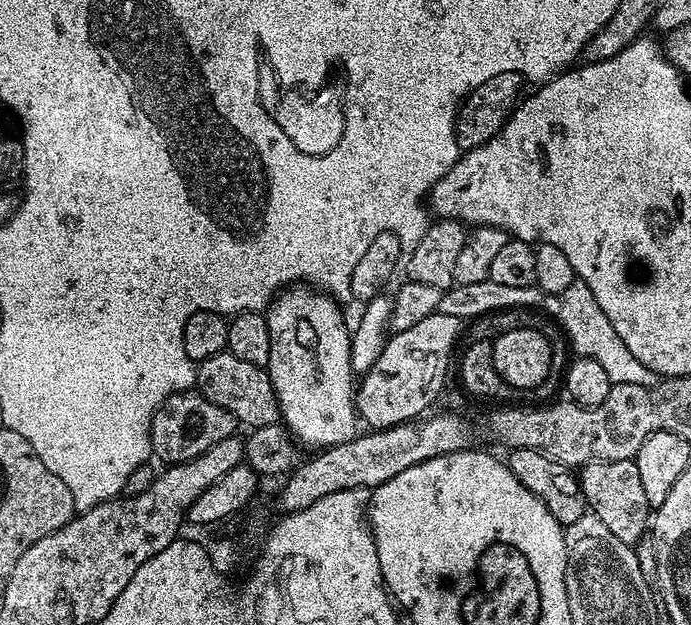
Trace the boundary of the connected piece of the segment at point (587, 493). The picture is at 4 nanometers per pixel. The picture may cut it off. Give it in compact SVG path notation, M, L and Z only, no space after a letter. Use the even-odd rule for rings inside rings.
M635 459L603 460L585 464L579 469L578 479L590 512L602 520L610 534L618 538L618 542L636 546L643 536L645 539L650 528L650 509L642 490L642 477L638 474Z

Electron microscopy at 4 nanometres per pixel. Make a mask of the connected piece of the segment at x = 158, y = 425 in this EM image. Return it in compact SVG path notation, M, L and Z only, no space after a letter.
M195 390L175 392L153 414L152 456L156 460L165 460L163 463L168 466L184 464L188 460L196 460L207 448L237 435L237 432L238 422L230 410L214 406L214 402Z

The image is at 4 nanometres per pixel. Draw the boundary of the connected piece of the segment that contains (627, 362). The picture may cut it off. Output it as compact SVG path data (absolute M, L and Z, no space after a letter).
M579 282L571 284L558 297L558 304L560 304L561 324L559 327L565 335L571 351L577 357L585 356L598 362L602 366L602 370L606 370L606 374L612 379L613 384L629 384L647 388L656 384L658 379L656 372L650 370L650 366L642 366L642 362L638 362L638 358L634 358L634 354L630 354L630 350L626 350L622 338L618 338L614 326L610 326L610 318L606 318L606 314L602 314L602 306L598 306L594 294L590 294L590 290L585 284Z

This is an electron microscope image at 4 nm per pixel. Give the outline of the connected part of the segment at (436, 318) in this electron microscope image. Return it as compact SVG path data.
M438 311L430 318L422 318L422 322L410 326L410 330L389 335L384 341L382 354L355 389L354 403L359 419L363 423L365 420L367 427L375 430L392 428L407 420L423 417L444 388L448 363L452 360L452 347L460 336L460 328L462 321Z

